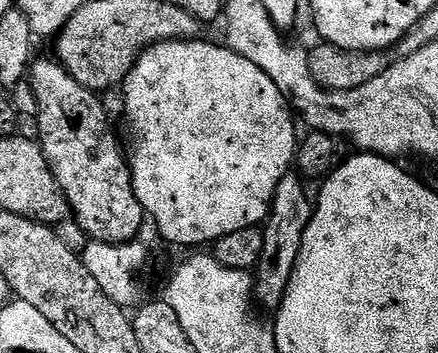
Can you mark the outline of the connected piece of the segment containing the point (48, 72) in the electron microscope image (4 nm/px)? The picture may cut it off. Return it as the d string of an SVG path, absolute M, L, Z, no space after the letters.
M39 57L28 70L27 81L33 87L33 95L37 101L35 125L41 133L39 145L55 180L65 193L69 202L72 217L89 233L88 237L95 242L132 242L138 237L141 225L147 222L144 208L133 191L133 171L130 170L126 151L117 143L113 130L109 127L109 114L100 102L98 95L92 90L83 88L75 76L67 72L67 68L52 57Z

